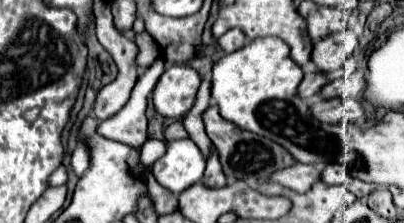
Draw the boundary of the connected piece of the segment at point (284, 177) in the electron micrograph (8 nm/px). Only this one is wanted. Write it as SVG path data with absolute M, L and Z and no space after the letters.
M295 162L293 167L285 169L285 171L277 171L271 175L271 181L281 183L297 193L305 193L313 187L313 183L317 183L321 179L321 171L315 165L303 165L303 163Z

